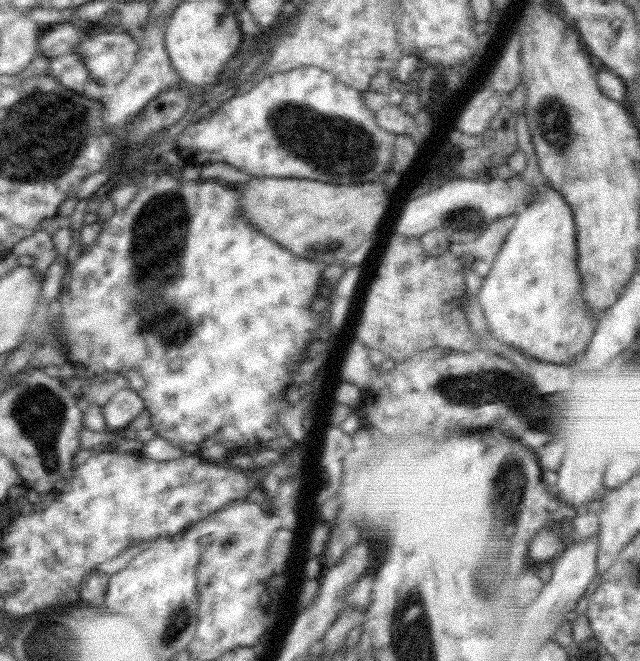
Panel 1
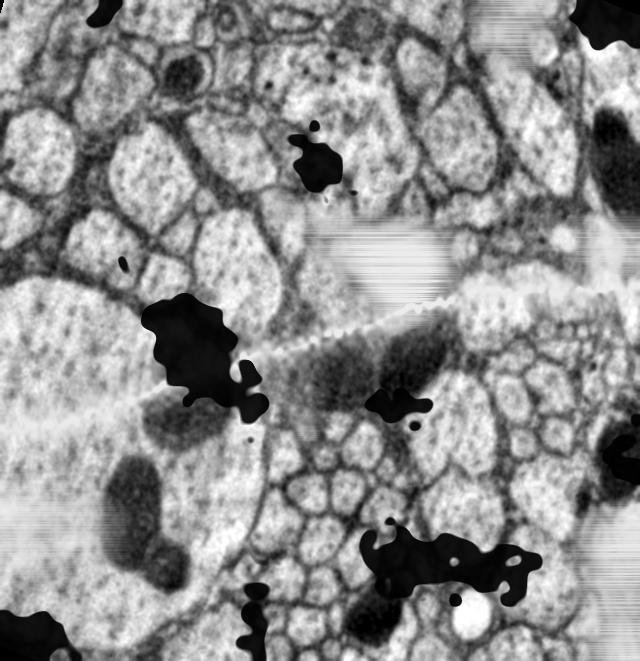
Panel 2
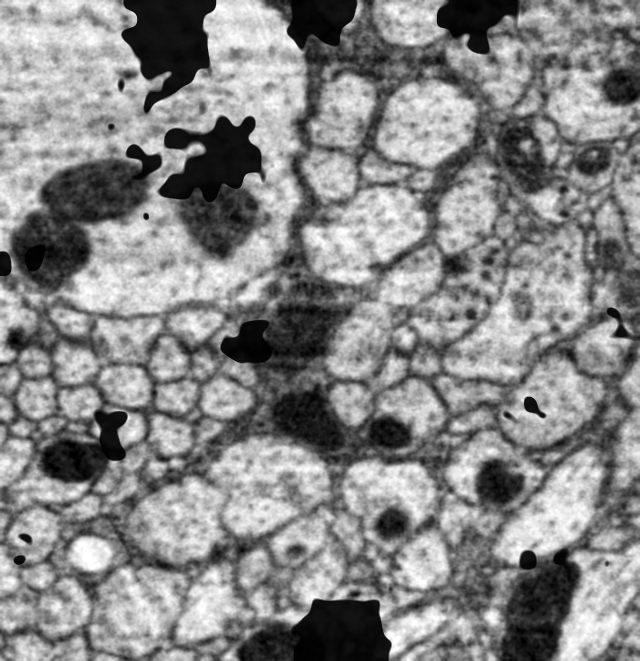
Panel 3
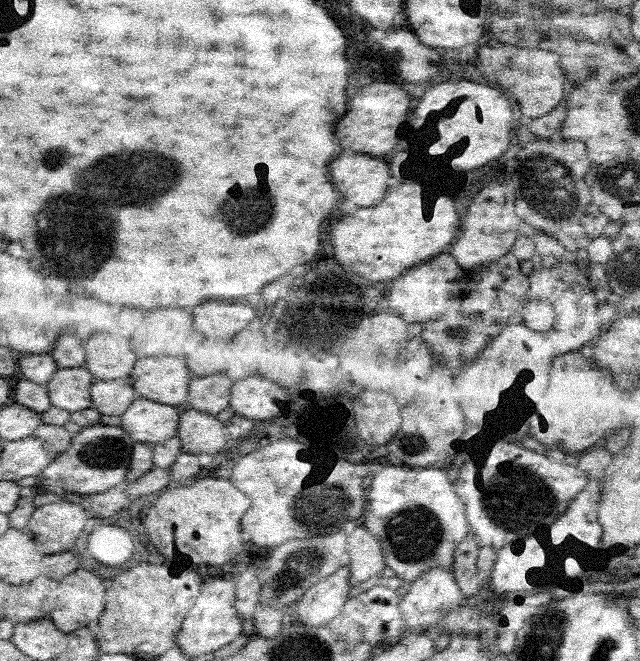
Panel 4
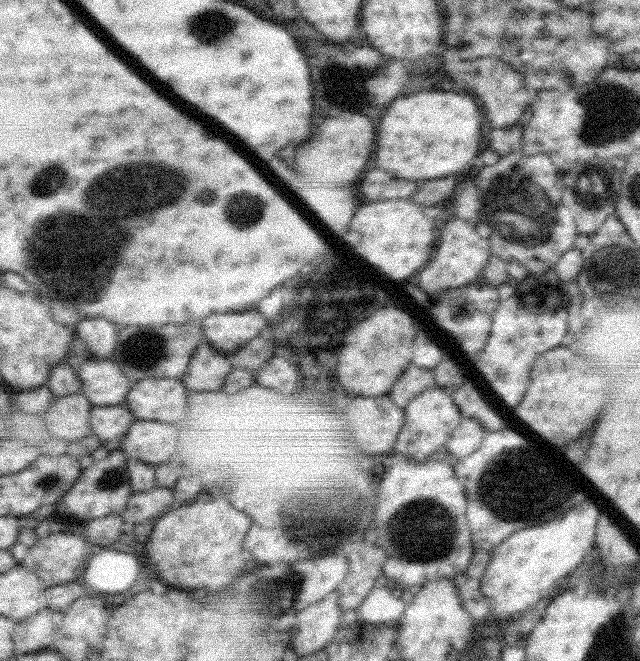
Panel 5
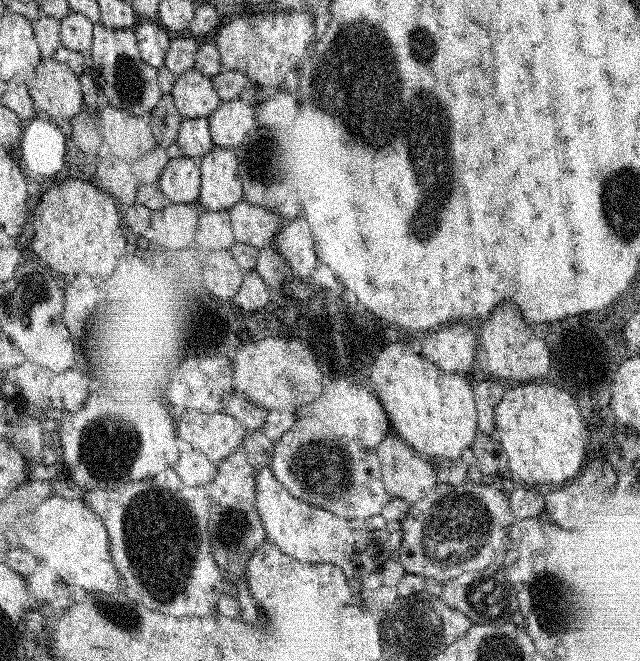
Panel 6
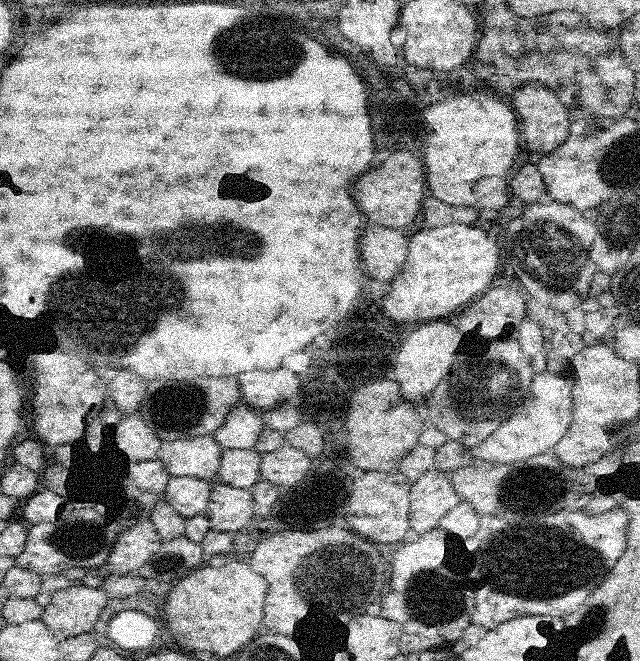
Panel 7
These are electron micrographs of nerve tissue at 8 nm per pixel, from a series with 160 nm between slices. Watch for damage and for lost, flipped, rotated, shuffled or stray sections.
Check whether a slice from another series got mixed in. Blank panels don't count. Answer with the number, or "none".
1

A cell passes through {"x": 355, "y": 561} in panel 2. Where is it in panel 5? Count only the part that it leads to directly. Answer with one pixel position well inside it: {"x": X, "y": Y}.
{"x": 151, "y": 442}

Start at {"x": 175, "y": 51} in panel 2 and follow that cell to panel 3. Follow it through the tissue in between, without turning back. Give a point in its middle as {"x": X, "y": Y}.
{"x": 529, "y": 145}

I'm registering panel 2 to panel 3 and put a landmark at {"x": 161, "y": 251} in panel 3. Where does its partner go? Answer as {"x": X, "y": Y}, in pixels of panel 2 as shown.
{"x": 211, "y": 457}

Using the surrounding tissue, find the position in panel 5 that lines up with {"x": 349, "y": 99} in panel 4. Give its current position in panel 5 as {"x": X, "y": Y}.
{"x": 304, "y": 122}

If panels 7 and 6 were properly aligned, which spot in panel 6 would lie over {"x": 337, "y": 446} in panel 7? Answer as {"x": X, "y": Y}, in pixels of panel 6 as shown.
{"x": 243, "y": 334}

